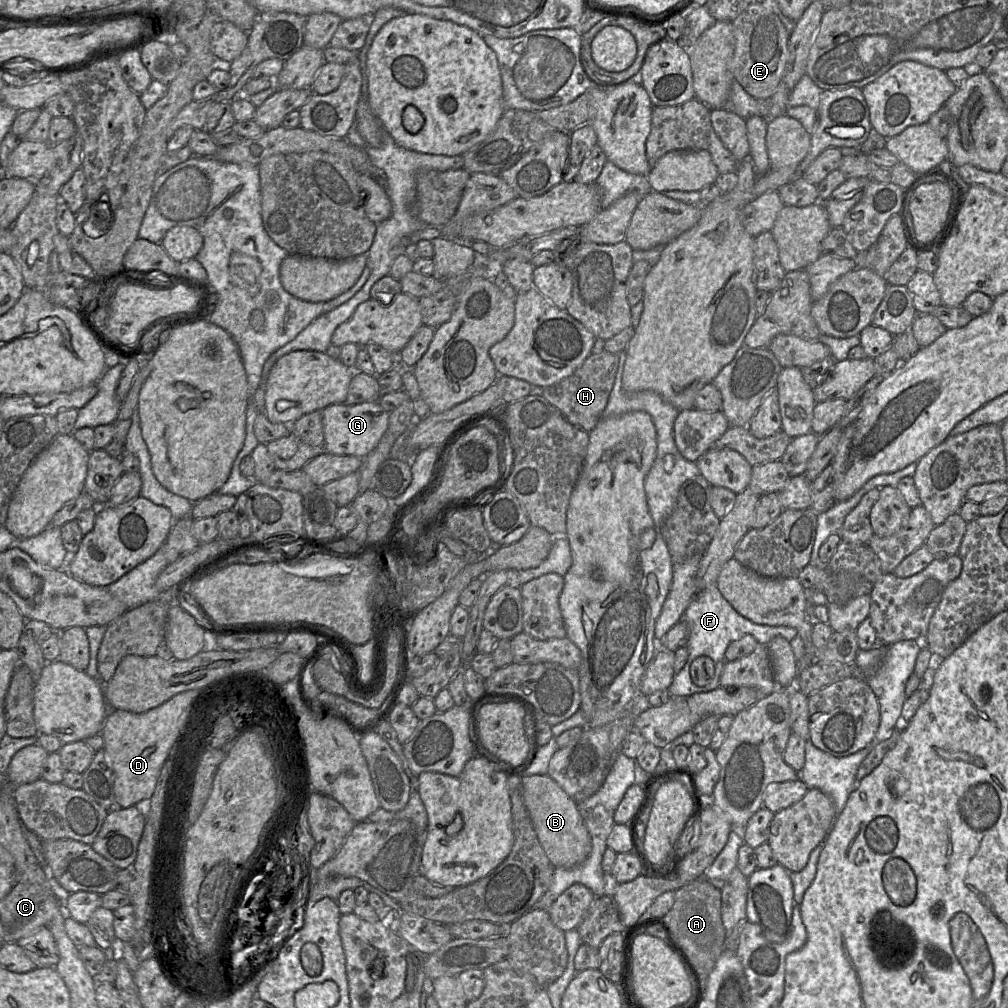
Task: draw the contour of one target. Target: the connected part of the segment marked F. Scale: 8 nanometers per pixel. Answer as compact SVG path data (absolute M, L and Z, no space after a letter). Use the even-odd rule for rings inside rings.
M696 554L681 563L673 564L670 589L655 623L654 636L658 644L664 635L680 620L684 621L689 629L686 644L688 658L667 689L670 697L688 697L696 693L710 692L720 687L719 680L724 667L725 651L731 642L739 640L744 635L751 635L758 643L767 646L774 637L781 636L790 642L798 634L797 630L792 627L756 624L743 617L725 600L715 584L697 593L695 577L701 557L702 554ZM700 656L707 656L715 663L713 679L703 687L696 686L690 677L690 665L694 659Z

